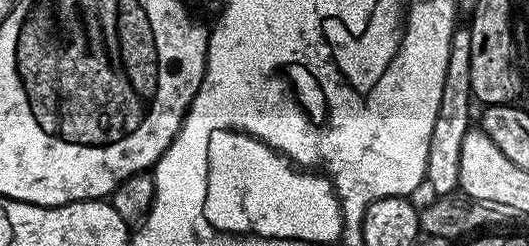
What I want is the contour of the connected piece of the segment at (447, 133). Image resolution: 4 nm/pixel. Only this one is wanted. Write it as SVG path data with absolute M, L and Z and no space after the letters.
M467 27L454 28L449 48L447 75L444 76L443 93L439 111L428 141L428 171L426 184L433 189L434 196L452 196L459 187L459 156L466 131L471 127L469 115L473 96L470 91L471 35Z

